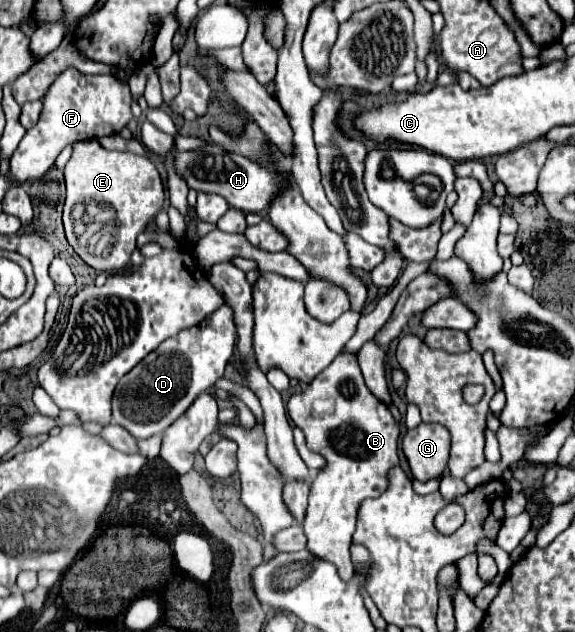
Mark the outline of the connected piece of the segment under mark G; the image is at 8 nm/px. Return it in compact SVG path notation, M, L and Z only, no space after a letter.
M421 423L407 431L401 449L417 481L439 479L449 459L449 431L441 425Z

